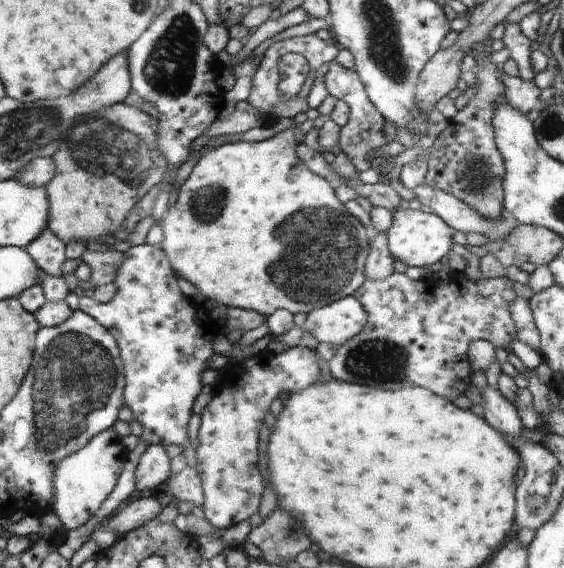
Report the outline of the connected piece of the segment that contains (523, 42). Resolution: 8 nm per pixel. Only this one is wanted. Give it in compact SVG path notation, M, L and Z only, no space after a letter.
M507 22L505 24L506 30L504 30L504 36L502 41L510 52L510 59L514 60L518 66L520 74L518 77L522 78L524 81L532 81L536 73L530 61L531 51L530 45L531 41L520 32L520 26L518 23L512 24L512 22Z

